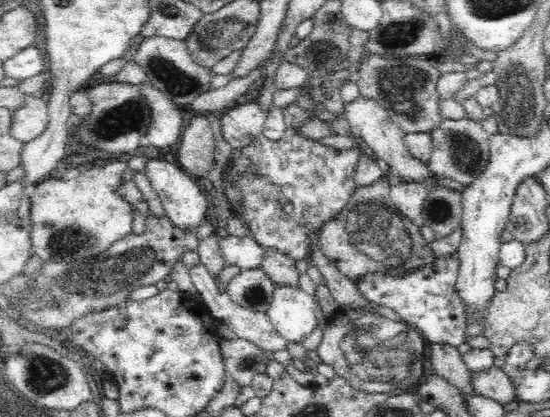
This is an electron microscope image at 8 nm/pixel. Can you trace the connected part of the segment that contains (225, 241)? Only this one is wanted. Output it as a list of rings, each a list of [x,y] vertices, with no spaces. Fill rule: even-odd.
[[[251,236],[221,237],[219,248],[226,266],[237,266],[241,270],[247,270],[259,269],[263,263],[265,251]]]

